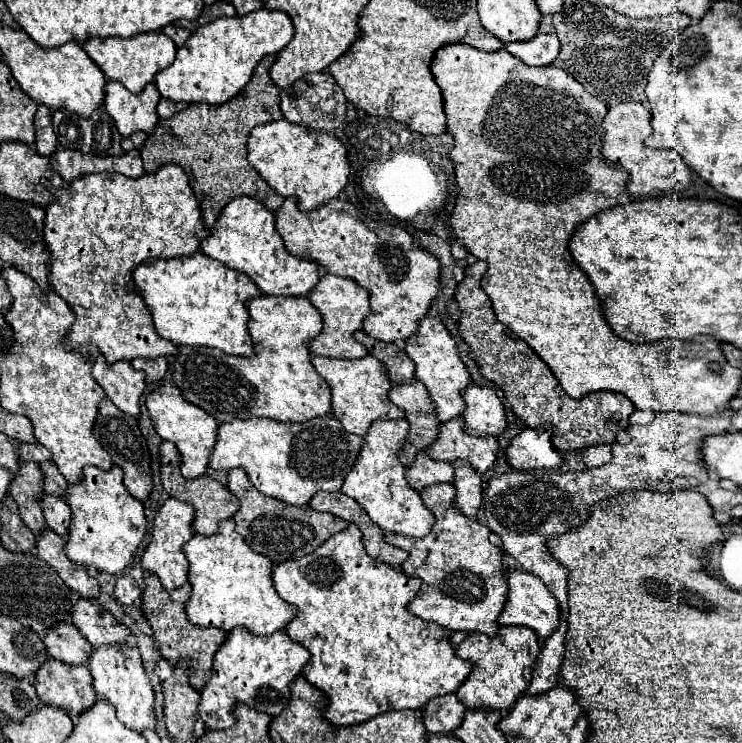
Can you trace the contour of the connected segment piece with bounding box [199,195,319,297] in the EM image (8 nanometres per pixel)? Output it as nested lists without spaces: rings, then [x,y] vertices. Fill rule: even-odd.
[[[237,197],[229,201],[219,213],[209,237],[199,243],[201,251],[225,263],[227,267],[249,275],[249,279],[265,293],[265,295],[307,295],[313,285],[319,281],[319,265],[309,259],[293,257],[285,245],[281,235],[275,229],[275,217],[269,209],[263,207],[257,199]]]

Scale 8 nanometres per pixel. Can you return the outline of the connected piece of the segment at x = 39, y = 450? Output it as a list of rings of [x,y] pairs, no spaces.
[[[19,443],[17,453],[19,453],[21,461],[35,461],[35,463],[51,461],[51,453],[47,449],[43,449],[41,443]]]

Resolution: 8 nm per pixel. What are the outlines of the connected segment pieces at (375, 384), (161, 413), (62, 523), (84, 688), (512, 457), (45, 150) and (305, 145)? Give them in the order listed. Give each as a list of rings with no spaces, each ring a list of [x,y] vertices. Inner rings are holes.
[[[371,355],[361,359],[327,359],[327,357],[311,357],[315,371],[327,381],[331,389],[331,413],[337,421],[347,429],[347,433],[365,435],[369,425],[377,419],[401,419],[403,411],[393,405],[387,397],[391,389],[391,381],[387,377],[387,369]]]
[[[159,385],[155,391],[151,391],[147,395],[145,405],[147,405],[149,419],[153,423],[155,433],[163,441],[175,443],[175,447],[181,455],[181,475],[185,479],[201,477],[207,469],[207,461],[209,461],[209,455],[215,445],[215,435],[217,435],[217,427],[219,427],[217,421],[211,415],[207,415],[203,409],[183,401],[183,395],[175,385]]]
[[[45,493],[45,495],[41,497],[41,509],[43,509],[43,517],[45,517],[47,527],[53,529],[57,535],[65,537],[67,527],[69,527],[69,523],[71,523],[69,505],[67,505],[63,499]]]
[[[47,659],[39,667],[39,671],[35,673],[33,687],[35,687],[39,699],[45,705],[65,709],[73,721],[77,721],[77,717],[79,717],[79,713],[83,709],[89,709],[95,703],[91,673],[89,673],[89,669],[85,665],[67,665],[67,663],[61,663],[57,659]]]
[[[551,425],[523,429],[517,437],[511,439],[509,447],[505,449],[507,463],[519,471],[529,471],[537,467],[559,467],[563,463],[563,457],[551,445],[551,431]]]
[[[39,105],[35,113],[35,151],[49,157],[55,149],[57,149],[57,135],[51,127],[51,109]]]
[[[285,119],[263,123],[251,129],[247,143],[247,161],[281,197],[297,197],[301,211],[311,211],[343,191],[349,179],[349,159],[345,145],[321,131],[289,123]]]

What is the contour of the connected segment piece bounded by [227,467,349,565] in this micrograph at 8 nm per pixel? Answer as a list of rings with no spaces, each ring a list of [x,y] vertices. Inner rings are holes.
[[[231,469],[227,477],[227,491],[233,493],[239,499],[239,509],[231,517],[235,521],[235,531],[247,541],[247,545],[265,557],[269,557],[275,565],[283,563],[287,559],[299,559],[309,553],[313,553],[323,541],[327,541],[331,535],[343,531],[349,523],[333,517],[331,513],[319,513],[311,507],[291,507],[283,501],[277,501],[273,497],[261,495],[253,489],[247,473],[243,469]]]

